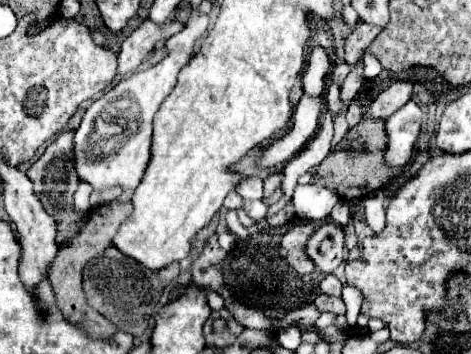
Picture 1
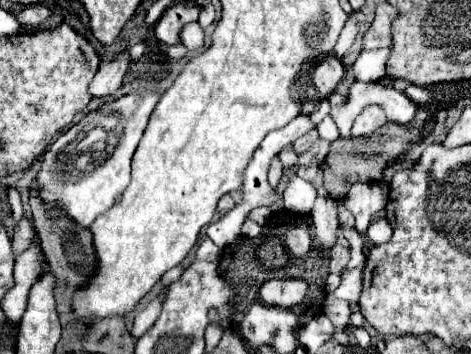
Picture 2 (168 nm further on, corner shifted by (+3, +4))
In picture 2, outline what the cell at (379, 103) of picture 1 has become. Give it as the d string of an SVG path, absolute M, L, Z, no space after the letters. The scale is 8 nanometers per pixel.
M373 104L373 106L365 108L365 110L357 116L351 134L353 134L353 136L367 136L367 134L375 132L377 128L381 128L385 122L387 122L385 112L381 112L381 108L377 108L377 106Z

